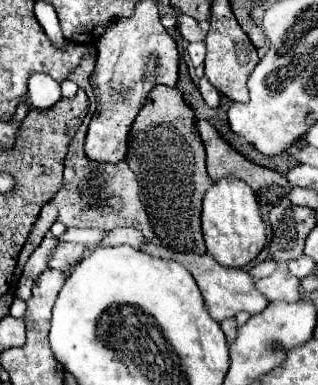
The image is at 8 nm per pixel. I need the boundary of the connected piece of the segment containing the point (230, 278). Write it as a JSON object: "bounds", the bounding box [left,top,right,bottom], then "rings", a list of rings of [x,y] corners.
{"bounds":[143,242,269,322],"rings":[[[147,242],[143,246],[143,250],[151,256],[157,256],[157,258],[163,258],[163,260],[175,260],[179,264],[183,264],[195,278],[201,294],[203,294],[203,300],[205,300],[205,306],[209,304],[209,314],[213,320],[221,322],[225,318],[233,318],[237,312],[249,312],[251,316],[255,314],[261,314],[269,300],[265,300],[265,296],[261,296],[261,292],[257,292],[257,288],[253,288],[253,278],[245,272],[245,270],[233,270],[233,268],[225,268],[221,266],[211,254],[193,254],[193,252],[173,252],[169,248],[161,248],[153,242]]]}

